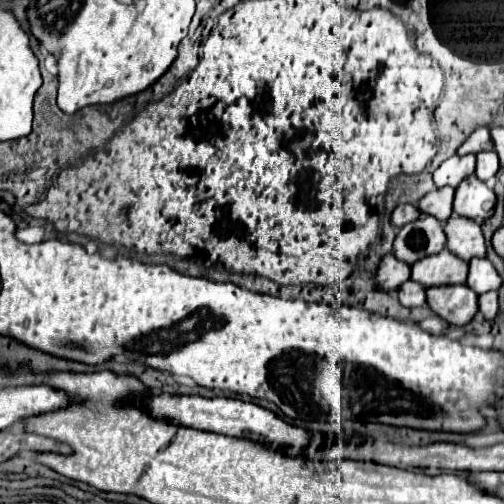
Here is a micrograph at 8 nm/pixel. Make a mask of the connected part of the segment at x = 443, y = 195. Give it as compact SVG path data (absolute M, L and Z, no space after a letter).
M443 187L443 189L431 191L417 201L417 209L423 215L433 215L439 221L447 221L453 213L453 209L451 209L453 193L455 193L453 187Z

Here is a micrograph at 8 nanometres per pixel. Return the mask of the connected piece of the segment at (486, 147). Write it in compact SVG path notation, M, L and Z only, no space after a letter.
M479 127L477 131L473 131L469 135L469 139L459 147L459 155L469 155L469 153L481 153L481 151L491 151L493 149L493 141L489 137L489 129Z

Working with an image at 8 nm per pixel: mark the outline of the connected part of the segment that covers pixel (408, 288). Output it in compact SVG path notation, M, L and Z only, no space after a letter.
M405 281L397 295L399 295L399 303L403 307L421 307L421 305L425 305L425 289L415 281Z

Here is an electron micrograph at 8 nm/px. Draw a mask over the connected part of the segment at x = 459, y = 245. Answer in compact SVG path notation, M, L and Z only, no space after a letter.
M453 215L445 227L447 237L447 249L461 257L463 261L471 261L473 257L485 257L485 239L481 233L481 225L467 219Z

